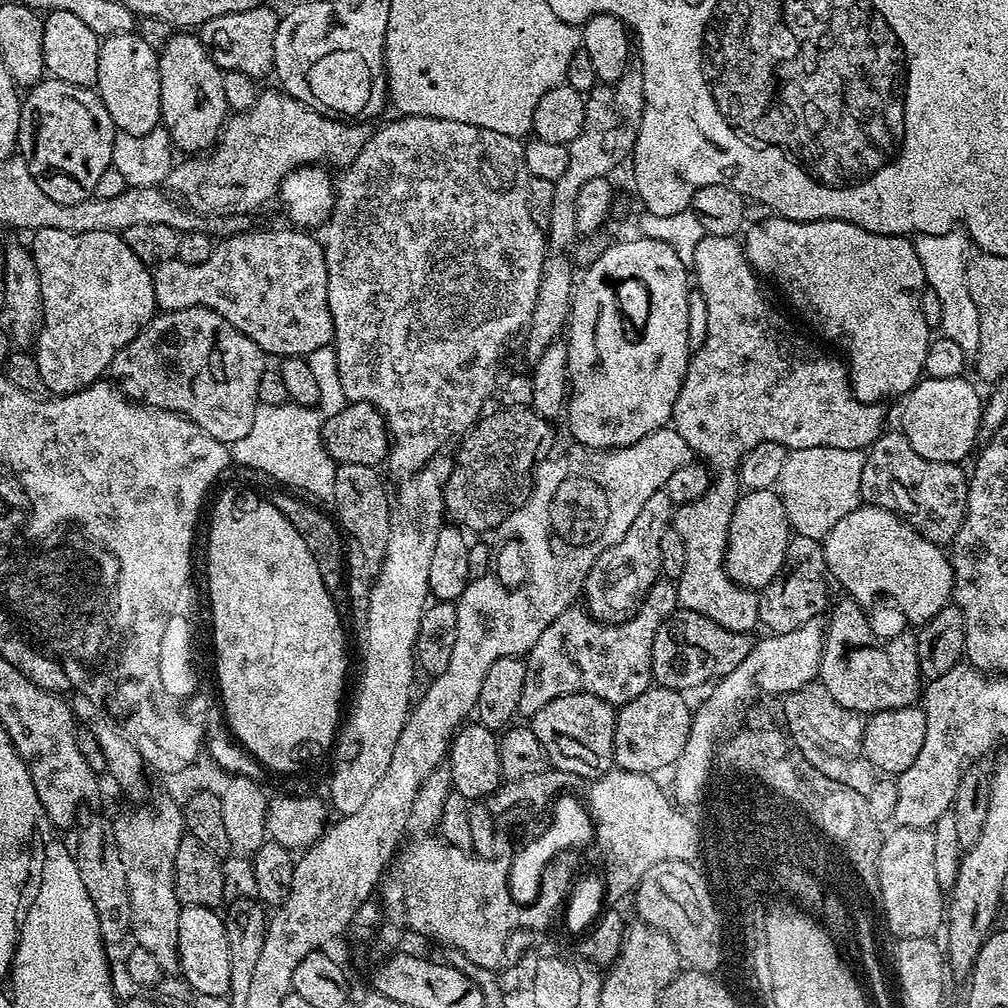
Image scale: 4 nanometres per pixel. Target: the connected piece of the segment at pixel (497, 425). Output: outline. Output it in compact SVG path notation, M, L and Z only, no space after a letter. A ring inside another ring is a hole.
M501 407L499 411L489 411L461 439L465 440L454 452L452 472L444 483L445 513L469 533L499 529L507 516L521 508L532 492L534 469L542 456L540 448L544 454L553 451L553 425L531 407Z

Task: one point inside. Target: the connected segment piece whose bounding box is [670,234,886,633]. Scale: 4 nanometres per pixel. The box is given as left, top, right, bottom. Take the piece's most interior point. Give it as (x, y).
(748, 383)

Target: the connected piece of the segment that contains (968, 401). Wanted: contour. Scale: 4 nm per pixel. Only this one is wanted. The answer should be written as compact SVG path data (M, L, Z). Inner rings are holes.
M964 376L954 378L921 379L912 391L903 397L904 413L899 427L904 437L914 446L914 451L930 462L960 464L968 455L973 455L980 436L980 410L982 396ZM972 447L973 452L972 452ZM972 452L972 453L971 453Z

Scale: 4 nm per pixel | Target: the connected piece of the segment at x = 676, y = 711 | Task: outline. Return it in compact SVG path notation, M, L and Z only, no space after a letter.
M650 686L638 698L629 704L619 705L616 714L616 729L614 730L614 754L612 755L615 767L626 771L660 774L663 768L671 769L682 754L686 746L686 738L690 734L693 709L683 700L681 693L675 688Z

